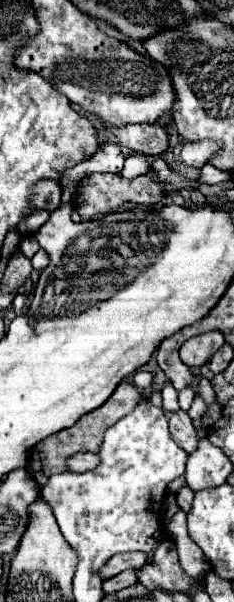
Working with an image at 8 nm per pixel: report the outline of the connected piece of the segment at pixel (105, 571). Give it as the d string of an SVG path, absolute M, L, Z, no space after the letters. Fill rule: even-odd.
M139 551L119 553L119 555L111 557L111 559L99 569L99 575L101 575L101 579L111 579L111 577L119 575L121 571L143 567L145 561L147 561L147 555L145 555L145 553L139 553Z

